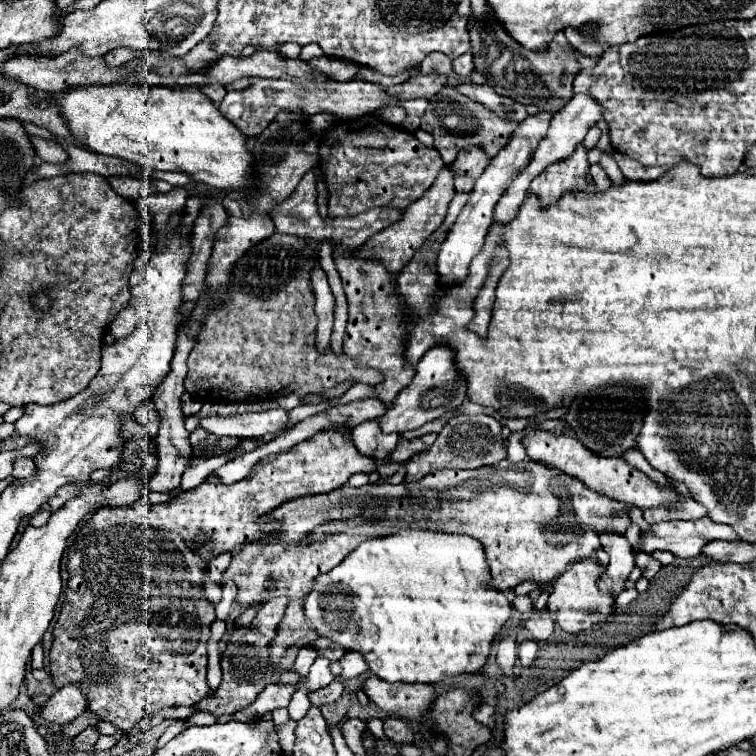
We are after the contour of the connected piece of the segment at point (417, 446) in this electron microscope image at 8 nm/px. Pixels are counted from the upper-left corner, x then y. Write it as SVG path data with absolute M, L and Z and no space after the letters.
M428 433L428 435L422 435L418 439L412 439L412 441L400 441L394 449L394 453L390 455L390 461L398 461L402 463L404 459L410 459L412 455L420 453L420 451L426 451L428 447L432 447L432 443L436 441L436 433Z

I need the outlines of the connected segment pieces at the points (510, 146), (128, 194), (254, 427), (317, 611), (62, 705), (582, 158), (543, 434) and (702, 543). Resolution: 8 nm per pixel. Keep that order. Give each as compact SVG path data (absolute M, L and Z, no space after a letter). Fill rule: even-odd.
M540 111L540 113L528 115L524 121L520 121L518 129L510 137L510 141L498 151L498 155L490 161L490 165L484 169L484 173L476 179L476 185L470 193L468 203L460 211L456 223L452 225L446 241L440 247L440 255L438 255L436 263L438 263L440 279L444 279L444 283L458 283L468 273L468 263L474 259L474 255L484 245L484 235L492 223L494 205L498 203L500 195L508 189L506 185L512 183L512 179L528 165L528 159L532 159L532 151L536 151L538 143L546 137L552 115L554 115L554 111Z
M110 177L108 181L112 183L112 189L116 189L124 199L138 199L140 197L140 189L142 189L142 181L140 179Z
M274 409L262 413L244 413L244 415L230 415L230 417L206 417L200 425L218 437L234 435L234 437L260 437L266 433L284 431L284 423L288 421L288 411Z
M404 529L394 535L362 541L340 565L316 577L312 591L304 597L304 615L320 637L358 651L380 679L390 683L436 683L450 675L478 671L490 655L494 635L512 615L510 601L502 591L490 587L490 579L486 551L478 539L444 531ZM328 591L344 591L362 599L352 605L352 619L344 619L344 607L328 607L320 599Z
M80 683L60 687L42 707L42 717L52 723L70 723L86 709L86 699L80 691Z
M580 143L568 159L562 159L550 165L546 171L536 175L530 183L530 189L540 195L542 203L550 205L564 191L582 191L586 189L586 171L590 169L588 163L588 149Z
M536 431L532 435L528 435L524 439L528 457L534 461L542 461L546 465L558 467L570 475L576 475L580 481L584 481L588 487L592 487L594 491L608 495L612 499L624 501L624 503L632 503L640 509L648 509L648 507L660 507L660 505L672 505L674 503L674 493L668 489L660 489L650 477L646 477L642 471L630 467L624 459L620 457L600 457L594 451L590 451L588 447L584 447L576 437L570 435L552 435L548 431Z
M710 517L696 521L666 521L656 523L650 531L640 532L642 542L633 547L633 552L652 553L656 549L670 551L678 557L696 557L708 545L708 541L724 539L736 541L738 535L730 525L718 525Z

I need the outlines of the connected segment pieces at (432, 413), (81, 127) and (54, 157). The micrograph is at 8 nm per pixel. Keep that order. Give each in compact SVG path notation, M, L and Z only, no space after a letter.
M434 347L416 365L416 375L414 375L412 383L408 387L404 387L400 391L400 395L392 401L392 407L388 407L386 413L382 417L376 417L374 421L380 425L380 429L384 433L392 433L392 431L404 433L404 431L418 429L420 425L424 425L432 419L438 419L442 413L460 405L464 399L466 399L466 387L464 387L464 381L460 377L456 377L456 373L454 373L452 353L446 347Z
M138 83L82 85L52 95L70 133L96 153L116 155L146 169L184 171L218 191L254 185L246 137L198 87L146 87Z
M30 137L30 141L36 149L36 155L42 161L48 161L48 163L64 163L66 161L66 151L62 149L60 143L48 141L48 139L42 139L42 137Z

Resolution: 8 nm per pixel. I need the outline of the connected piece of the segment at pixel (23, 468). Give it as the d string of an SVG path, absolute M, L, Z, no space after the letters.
M18 457L18 459L14 461L14 471L12 471L12 475L14 475L16 479L30 477L34 471L36 471L36 467L34 467L34 461L32 461L30 457Z

